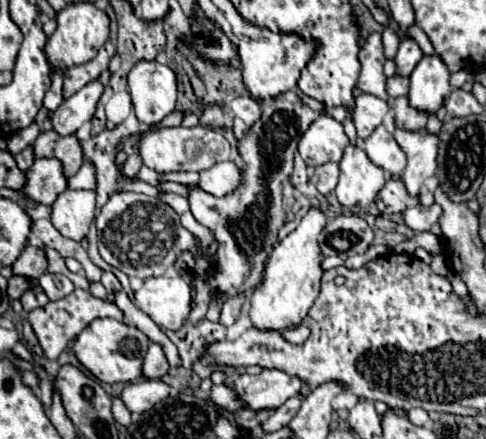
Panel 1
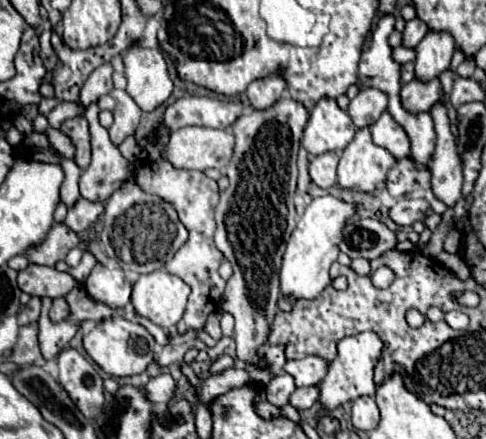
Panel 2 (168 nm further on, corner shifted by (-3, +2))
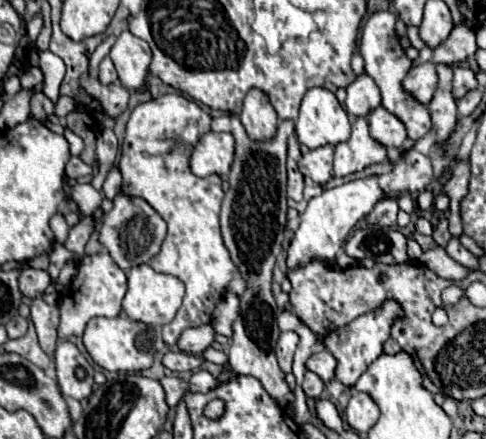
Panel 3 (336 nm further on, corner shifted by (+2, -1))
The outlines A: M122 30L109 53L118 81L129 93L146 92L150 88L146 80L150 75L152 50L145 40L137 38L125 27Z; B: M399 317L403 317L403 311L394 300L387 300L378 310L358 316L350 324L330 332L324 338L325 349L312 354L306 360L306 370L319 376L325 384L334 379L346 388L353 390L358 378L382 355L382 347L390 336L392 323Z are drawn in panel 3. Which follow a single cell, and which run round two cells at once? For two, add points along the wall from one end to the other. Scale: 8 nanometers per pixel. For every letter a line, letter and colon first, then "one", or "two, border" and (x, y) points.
A: one
B: two, border (325, 348), (336, 360), (333, 378)

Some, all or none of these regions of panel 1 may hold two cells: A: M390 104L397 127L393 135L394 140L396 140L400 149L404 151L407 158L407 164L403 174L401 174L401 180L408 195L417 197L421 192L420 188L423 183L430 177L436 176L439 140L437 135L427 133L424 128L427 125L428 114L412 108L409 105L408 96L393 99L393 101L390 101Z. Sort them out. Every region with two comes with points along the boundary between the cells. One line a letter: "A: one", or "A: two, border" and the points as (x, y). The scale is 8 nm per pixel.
A: two, border (397, 128), (411, 131), (424, 130)

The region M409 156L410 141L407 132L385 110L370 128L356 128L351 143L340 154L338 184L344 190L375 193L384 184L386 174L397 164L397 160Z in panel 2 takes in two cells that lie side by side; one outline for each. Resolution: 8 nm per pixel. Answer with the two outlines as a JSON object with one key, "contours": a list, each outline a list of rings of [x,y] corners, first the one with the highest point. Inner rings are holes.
{"contours":[[[[386,110],[370,126],[370,130],[373,143],[387,149],[395,159],[410,156],[410,141],[407,132]]],[[[368,127],[356,128],[353,139],[340,154],[337,181],[344,190],[375,193],[397,159],[372,141]]]]}

